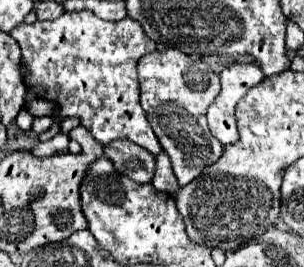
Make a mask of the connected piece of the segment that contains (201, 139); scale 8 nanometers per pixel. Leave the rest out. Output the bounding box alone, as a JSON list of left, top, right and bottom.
[139,49,223,185]

